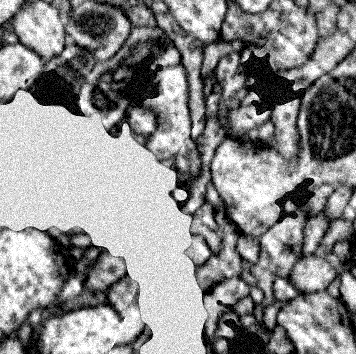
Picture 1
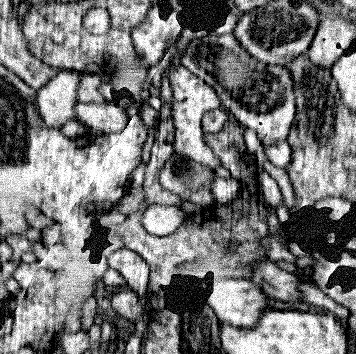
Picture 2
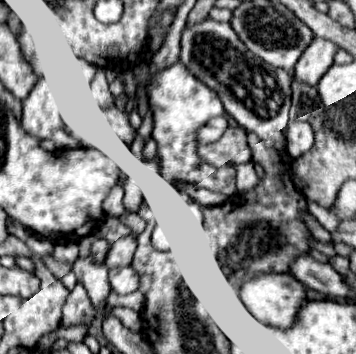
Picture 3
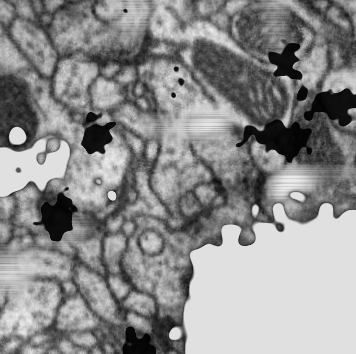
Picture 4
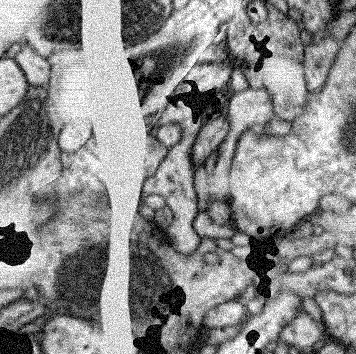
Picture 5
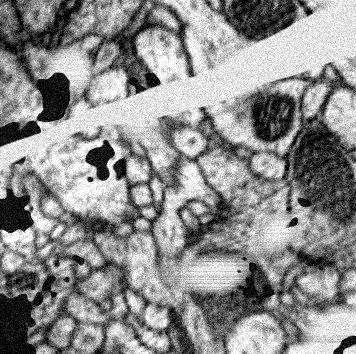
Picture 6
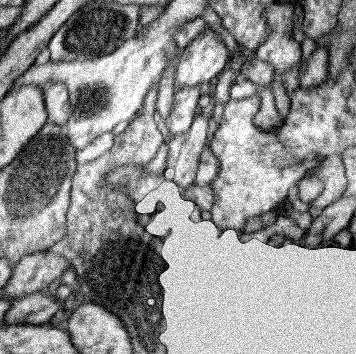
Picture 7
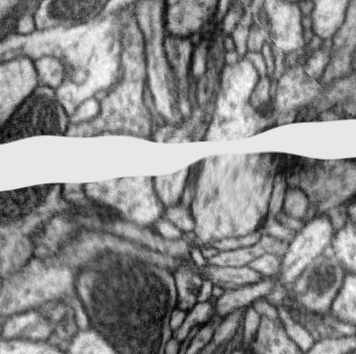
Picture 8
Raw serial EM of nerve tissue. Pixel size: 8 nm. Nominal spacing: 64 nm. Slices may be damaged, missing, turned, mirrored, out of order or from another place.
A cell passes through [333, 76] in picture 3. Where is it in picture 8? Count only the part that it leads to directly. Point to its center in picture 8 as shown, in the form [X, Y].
[5, 85]

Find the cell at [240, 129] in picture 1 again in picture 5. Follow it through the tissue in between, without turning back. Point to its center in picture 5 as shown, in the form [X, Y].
[209, 135]

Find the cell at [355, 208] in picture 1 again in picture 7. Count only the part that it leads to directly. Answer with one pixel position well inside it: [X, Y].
[335, 216]

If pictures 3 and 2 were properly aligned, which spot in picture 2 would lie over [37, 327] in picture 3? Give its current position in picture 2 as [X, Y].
[47, 318]

